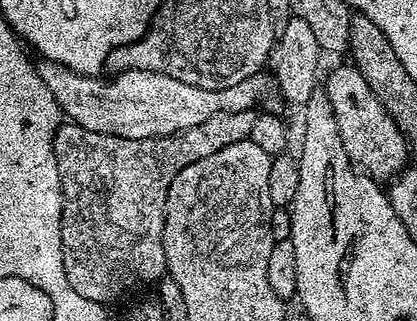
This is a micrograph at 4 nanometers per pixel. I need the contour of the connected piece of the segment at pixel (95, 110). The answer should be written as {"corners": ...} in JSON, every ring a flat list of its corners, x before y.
{"corners":[[48,61,38,62,35,70,43,85,51,89,51,97,55,97,55,101,61,106,62,116,68,122,76,123,83,131,107,133,124,139,154,139,183,133,187,129,195,129,195,125,203,125,203,121,208,121,210,117,215,117,219,113,253,111,256,103,265,113,280,112,280,107,283,106,277,80,269,73,252,75,247,77,247,81,239,81,239,85,231,85,227,89,199,89,195,85,187,85,187,81,175,81,175,77,154,71,123,71,114,74,113,83,108,83,105,77,79,75,58,63]]}

